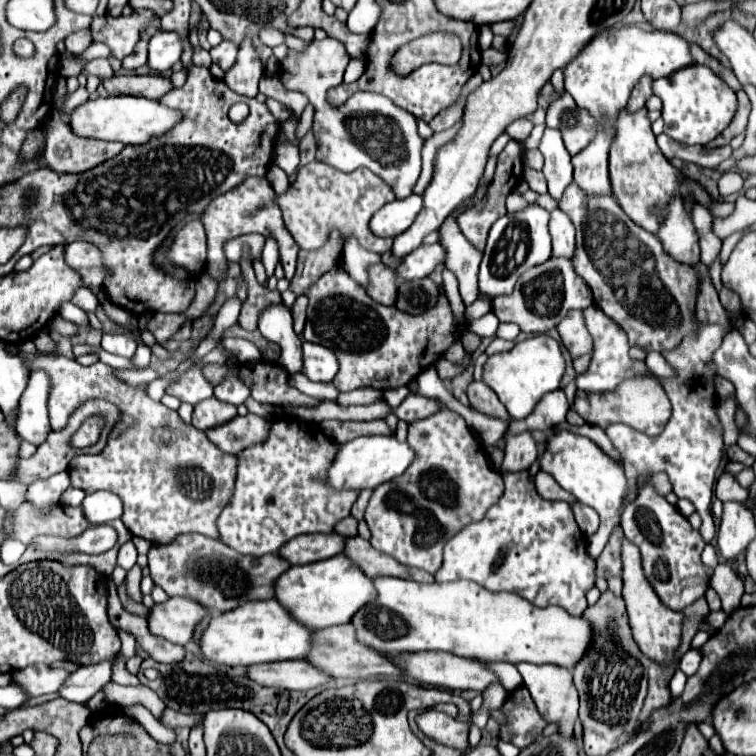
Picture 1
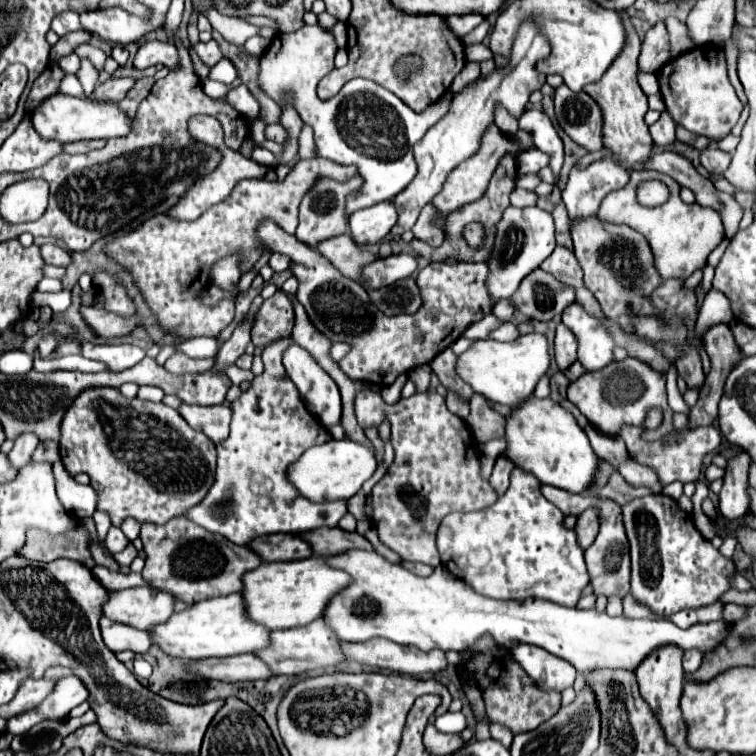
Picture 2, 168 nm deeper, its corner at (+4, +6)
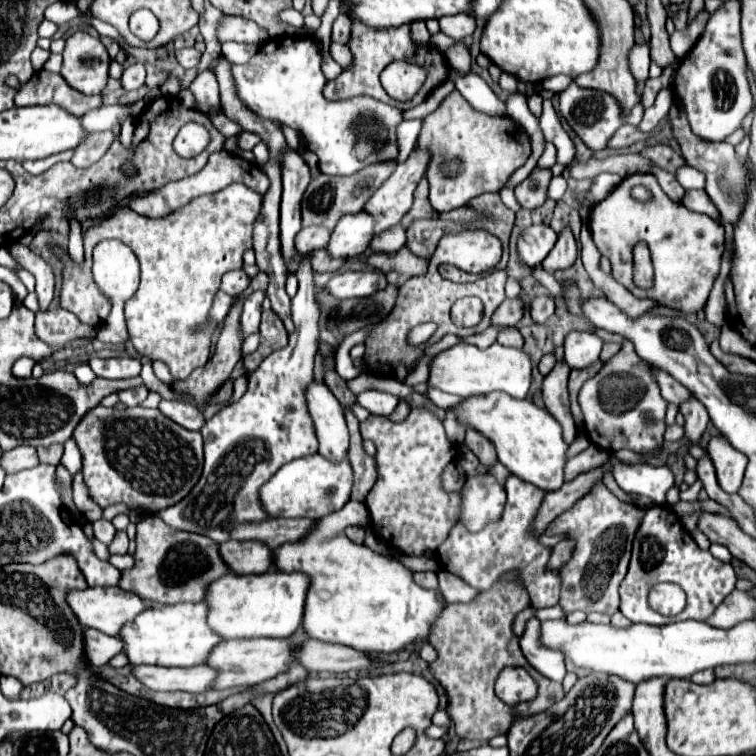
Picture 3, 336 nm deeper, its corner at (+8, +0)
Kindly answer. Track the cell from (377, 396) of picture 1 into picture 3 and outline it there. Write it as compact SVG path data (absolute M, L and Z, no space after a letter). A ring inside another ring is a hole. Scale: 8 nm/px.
M311 381L305 387L305 401L319 439L319 453L323 457L329 457L331 461L347 459L349 433L341 403L333 393L329 393L329 387L325 383L317 381Z

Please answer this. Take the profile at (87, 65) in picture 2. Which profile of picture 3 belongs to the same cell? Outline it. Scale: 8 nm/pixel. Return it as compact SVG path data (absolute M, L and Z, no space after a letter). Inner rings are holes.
M73 33L63 51L63 79L83 95L99 95L107 83L109 55L89 33Z

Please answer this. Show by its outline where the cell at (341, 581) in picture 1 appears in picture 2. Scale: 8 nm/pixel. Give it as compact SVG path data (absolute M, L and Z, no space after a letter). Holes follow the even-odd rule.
M309 557L299 561L261 563L257 569L245 573L241 581L241 595L249 619L273 631L303 627L313 619L319 619L325 603L329 603L329 599L349 583L349 575L341 569L329 567L321 557Z

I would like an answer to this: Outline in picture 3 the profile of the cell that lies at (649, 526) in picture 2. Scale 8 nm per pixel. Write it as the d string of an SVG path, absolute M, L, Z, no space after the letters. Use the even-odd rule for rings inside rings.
M651 505L643 509L645 515L633 539L633 555L625 581L621 583L621 613L631 623L649 623L649 625L667 625L673 621L705 621L717 605L735 589L737 575L731 563L719 561L711 551L703 551L693 541L691 533L681 525L677 513L669 505ZM657 583L677 583L687 595L685 609L675 617L663 617L661 613L649 607L649 591Z

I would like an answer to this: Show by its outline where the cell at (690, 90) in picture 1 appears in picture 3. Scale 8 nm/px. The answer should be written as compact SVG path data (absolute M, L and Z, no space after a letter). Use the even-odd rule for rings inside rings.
M725 1L709 19L703 37L679 61L673 97L685 109L691 131L705 141L725 141L749 113L753 97L745 77L745 53L739 31L739 3Z

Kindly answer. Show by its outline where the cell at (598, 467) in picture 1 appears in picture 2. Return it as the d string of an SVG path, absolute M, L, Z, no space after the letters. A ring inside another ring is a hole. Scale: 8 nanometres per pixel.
M535 395L527 397L517 407L513 407L511 413L505 417L505 439L507 439L507 447L505 447L507 459L513 461L519 469L535 475L541 483L565 489L569 493L583 493L591 485L599 457L593 453L589 439L585 431L577 425L575 417L569 411L565 411L559 403L551 399L537 399Z

